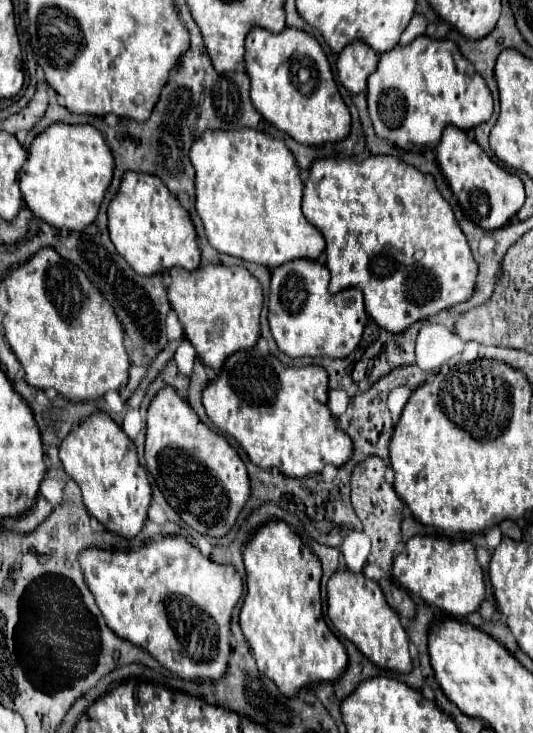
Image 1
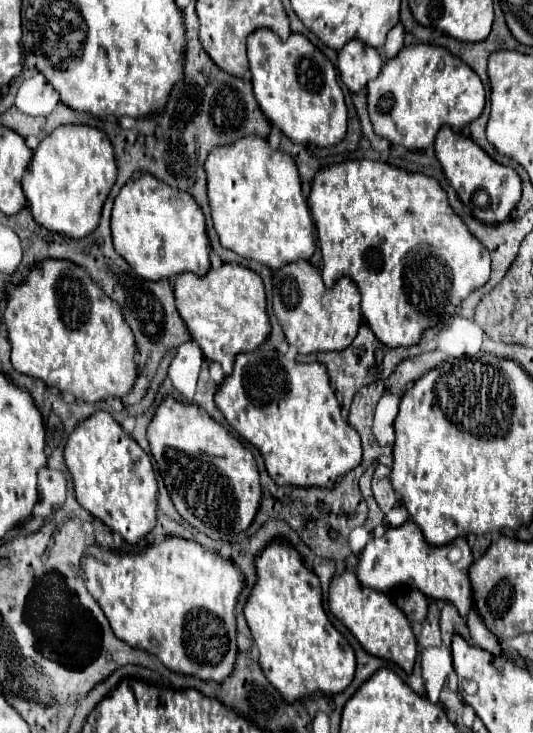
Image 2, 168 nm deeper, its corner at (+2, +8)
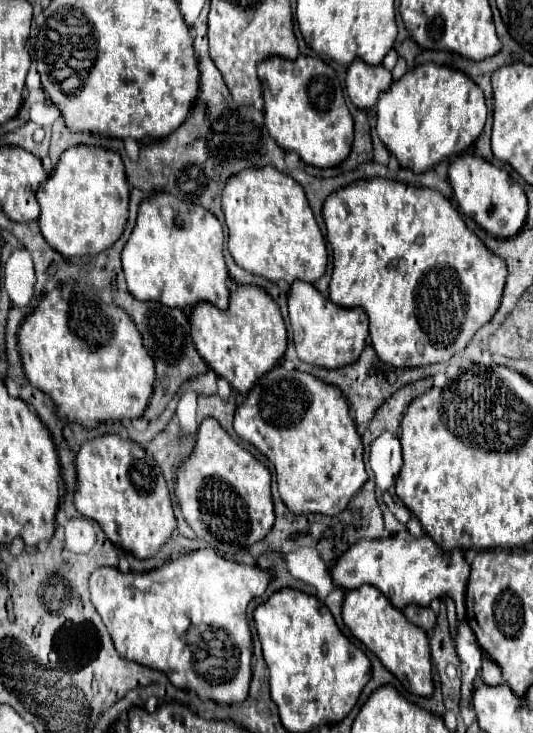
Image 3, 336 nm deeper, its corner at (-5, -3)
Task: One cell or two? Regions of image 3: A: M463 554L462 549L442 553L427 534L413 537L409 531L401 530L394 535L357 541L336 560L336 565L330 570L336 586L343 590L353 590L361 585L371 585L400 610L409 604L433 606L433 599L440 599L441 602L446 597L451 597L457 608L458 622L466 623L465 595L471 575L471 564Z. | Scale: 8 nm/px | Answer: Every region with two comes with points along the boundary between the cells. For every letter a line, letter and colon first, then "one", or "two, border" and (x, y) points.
A: one

